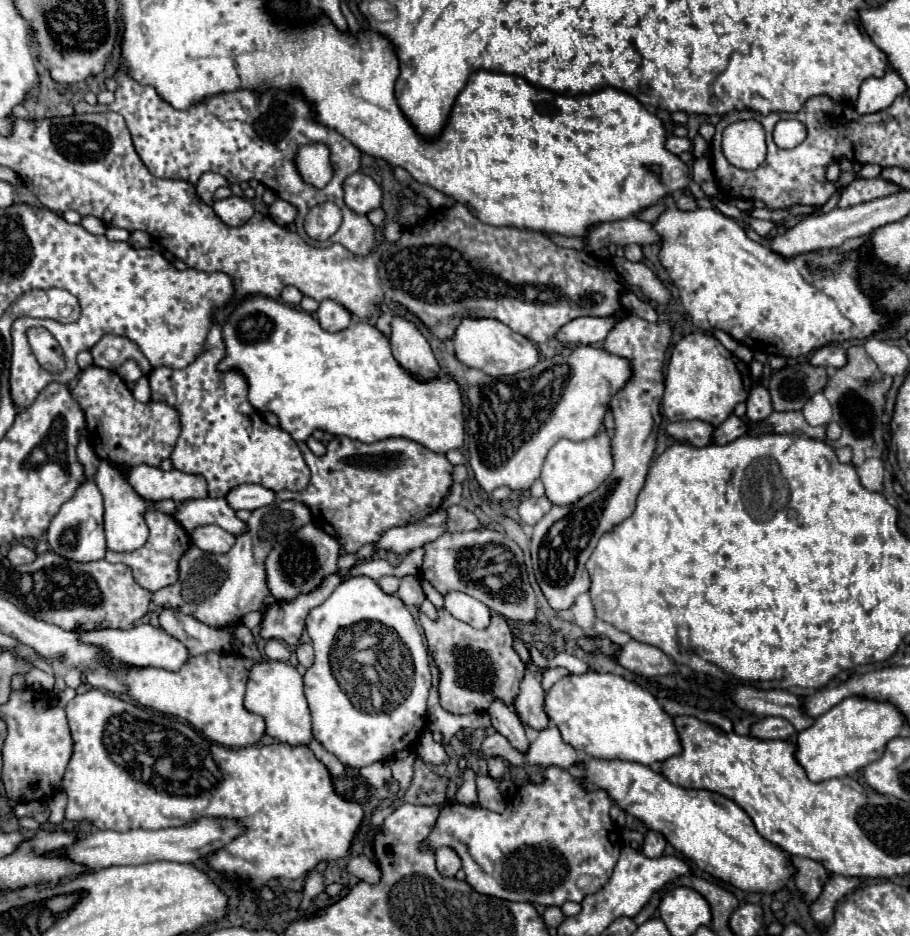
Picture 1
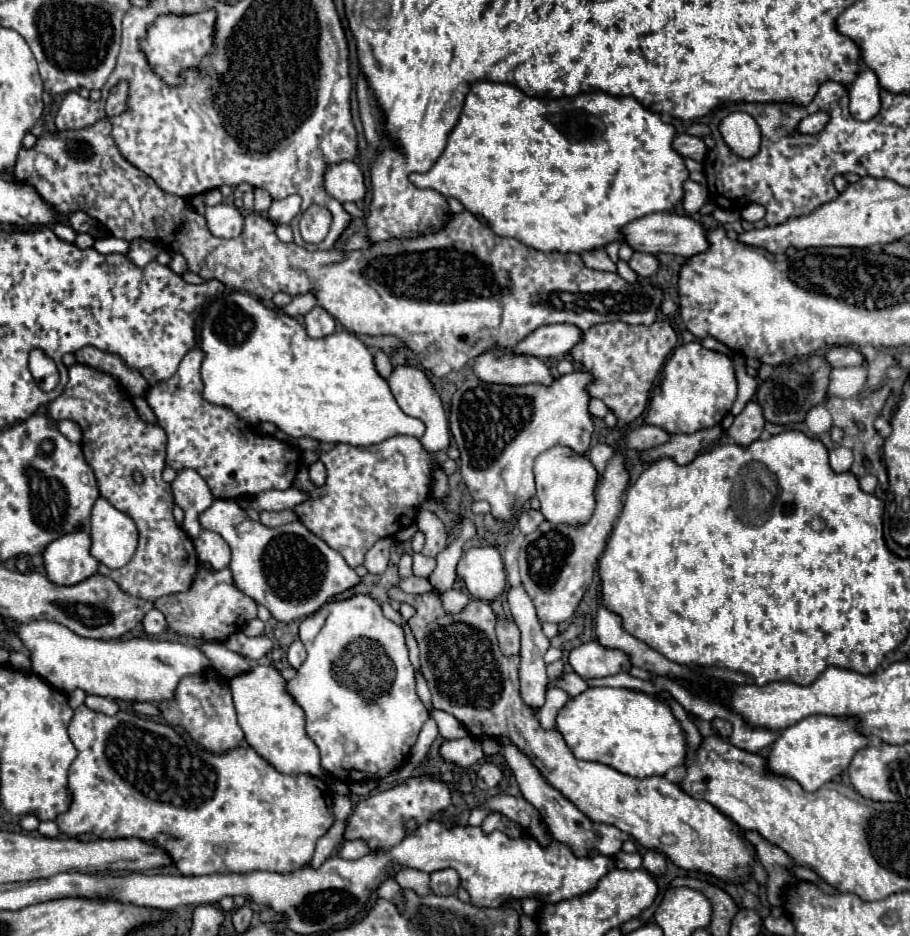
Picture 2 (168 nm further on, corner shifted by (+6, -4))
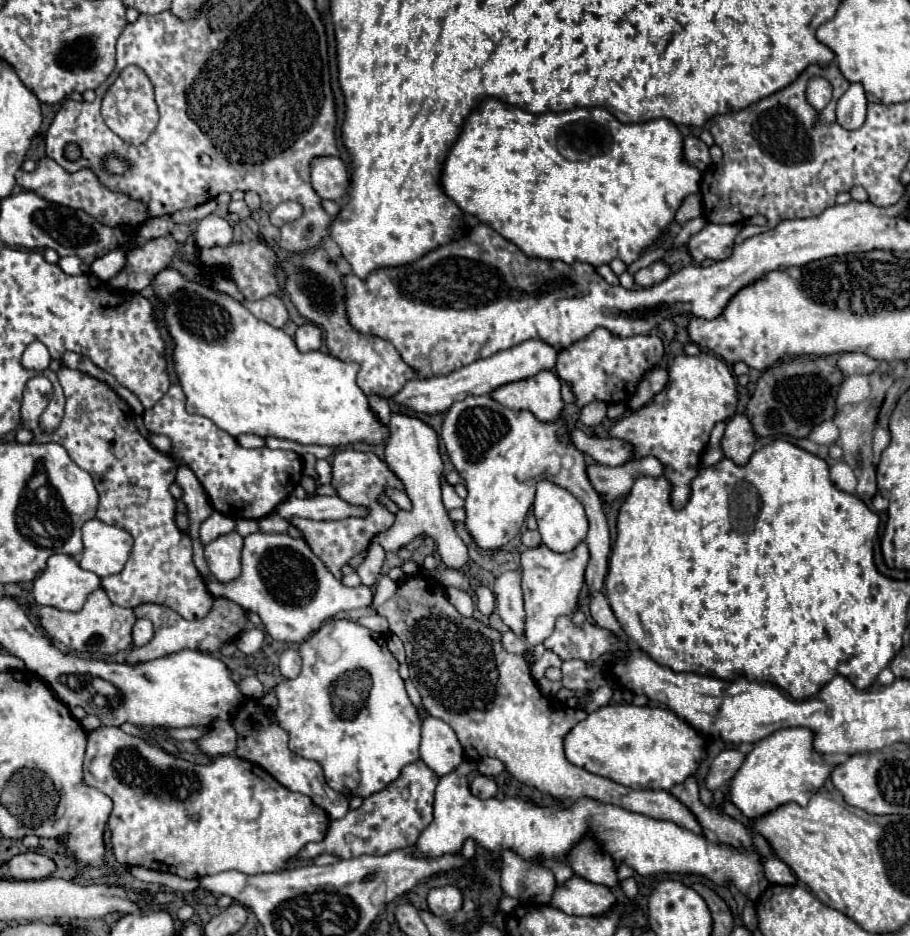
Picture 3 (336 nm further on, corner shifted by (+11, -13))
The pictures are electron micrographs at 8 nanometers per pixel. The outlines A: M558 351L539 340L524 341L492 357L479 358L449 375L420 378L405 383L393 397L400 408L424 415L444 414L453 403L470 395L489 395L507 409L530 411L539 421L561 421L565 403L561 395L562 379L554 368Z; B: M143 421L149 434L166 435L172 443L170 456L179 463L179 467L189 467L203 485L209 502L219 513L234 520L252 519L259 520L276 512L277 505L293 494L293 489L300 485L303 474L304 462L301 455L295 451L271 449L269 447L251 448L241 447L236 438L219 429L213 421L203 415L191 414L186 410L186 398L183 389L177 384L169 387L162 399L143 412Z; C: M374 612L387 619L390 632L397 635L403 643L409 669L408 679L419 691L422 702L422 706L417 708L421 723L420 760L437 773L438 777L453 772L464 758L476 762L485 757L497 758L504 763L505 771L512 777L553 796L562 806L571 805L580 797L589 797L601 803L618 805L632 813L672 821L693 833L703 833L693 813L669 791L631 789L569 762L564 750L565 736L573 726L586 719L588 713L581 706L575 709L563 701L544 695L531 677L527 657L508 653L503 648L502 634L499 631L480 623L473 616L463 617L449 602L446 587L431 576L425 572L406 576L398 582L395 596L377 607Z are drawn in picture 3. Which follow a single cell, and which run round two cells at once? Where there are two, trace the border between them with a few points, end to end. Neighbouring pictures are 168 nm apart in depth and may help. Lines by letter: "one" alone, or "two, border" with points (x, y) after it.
A: two, border (553, 370), (541, 370), (527, 378), (502, 384), (490, 396)
B: one
C: two, border (422, 705), (429, 713), (440, 718), (453, 731), (465, 757)

